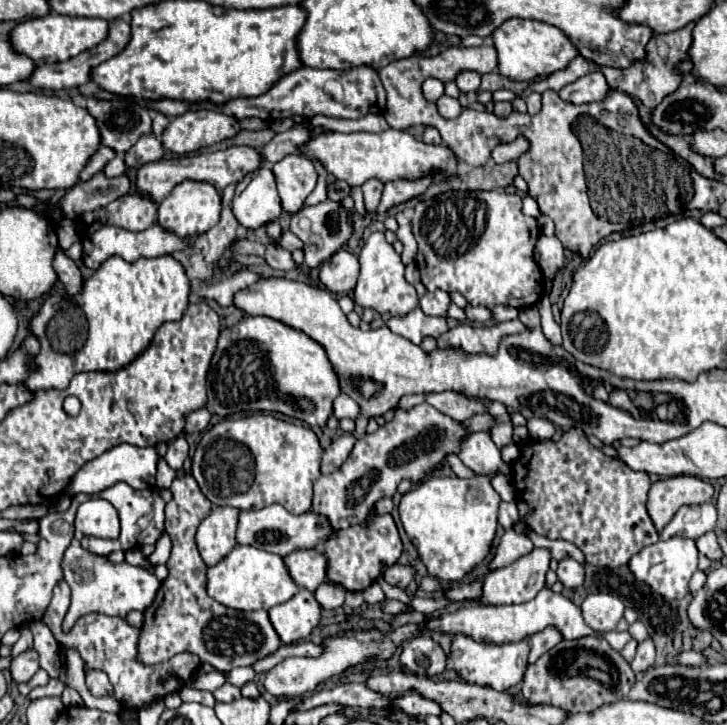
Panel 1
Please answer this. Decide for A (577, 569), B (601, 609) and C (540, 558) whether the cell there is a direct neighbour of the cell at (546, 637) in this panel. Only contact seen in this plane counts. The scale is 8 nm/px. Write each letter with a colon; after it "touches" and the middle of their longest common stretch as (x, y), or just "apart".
A: apart
B: apart
C: apart

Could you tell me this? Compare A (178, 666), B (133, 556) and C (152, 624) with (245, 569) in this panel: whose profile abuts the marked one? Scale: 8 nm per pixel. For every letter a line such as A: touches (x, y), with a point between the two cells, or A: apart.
A: apart
B: apart
C: touches (222, 603)

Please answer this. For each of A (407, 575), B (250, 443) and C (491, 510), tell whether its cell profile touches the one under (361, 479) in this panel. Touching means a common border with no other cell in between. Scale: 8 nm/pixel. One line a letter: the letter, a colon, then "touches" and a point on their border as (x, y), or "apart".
A: apart
B: touches (312, 492)
C: touches (424, 477)

